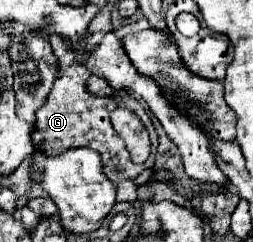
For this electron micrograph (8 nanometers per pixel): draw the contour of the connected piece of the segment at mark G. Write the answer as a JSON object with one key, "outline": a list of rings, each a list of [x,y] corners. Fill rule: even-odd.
{"outline":[[[51,37],[51,47],[55,51],[55,55],[59,55],[59,77],[45,101],[43,107],[39,107],[37,111],[37,127],[33,131],[33,145],[37,151],[47,151],[47,153],[61,153],[65,149],[71,147],[91,147],[95,151],[101,153],[103,157],[103,167],[105,167],[105,175],[119,185],[125,179],[135,179],[143,169],[153,167],[155,163],[155,153],[157,153],[157,133],[151,125],[151,119],[147,115],[147,111],[143,107],[137,105],[137,101],[119,101],[117,97],[97,97],[93,93],[87,91],[85,81],[89,79],[89,71],[85,67],[65,67],[65,53],[63,53],[63,41],[61,37]],[[83,81],[83,85],[79,83]],[[115,107],[129,107],[145,125],[145,129],[149,131],[149,139],[151,139],[151,155],[145,163],[135,165],[129,157],[129,151],[125,147],[125,141],[115,133],[111,121],[109,121],[109,113]]]}

